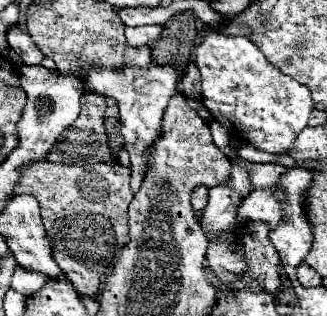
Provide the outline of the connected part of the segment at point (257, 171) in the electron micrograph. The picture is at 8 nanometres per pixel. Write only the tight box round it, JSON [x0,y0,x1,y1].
[237,157,287,187]

